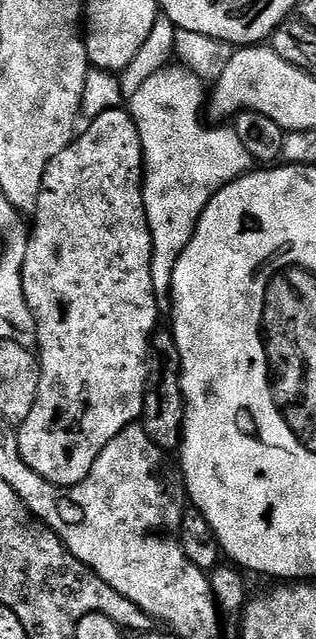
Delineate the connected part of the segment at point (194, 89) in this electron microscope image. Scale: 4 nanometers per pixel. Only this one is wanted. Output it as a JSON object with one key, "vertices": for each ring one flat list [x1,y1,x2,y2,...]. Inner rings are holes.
{"vertices":[[159,17,151,28,151,33,147,36,147,41,143,42,143,47,139,49,131,63,127,65,125,70,120,72,119,78,122,87,122,93,127,100,127,110,130,117,135,121,135,125,139,129,139,137,141,138,141,148,145,154,143,164,143,190,145,193,145,212,147,213,147,221,151,229,151,241,153,242,153,252,151,253,151,281,155,285,155,297,157,298,157,306,162,312,169,313,173,309,173,274,175,273,175,265,179,261,179,257,183,253,183,249,187,249,187,245,191,241,191,237,197,228,199,217,203,213,203,209,207,209,207,205,211,201,211,197,215,197,215,193,219,193,228,183,233,183,242,175,250,170,251,160,247,149,243,149,243,141,239,141,236,130,229,125,217,125,221,127,204,127,201,124,201,110,207,107,207,87,204,82,195,73,189,71,188,67,182,65,174,65,175,67,165,67,169,63,169,59,174,58,176,49,176,33,177,28,173,23,164,17]]}

